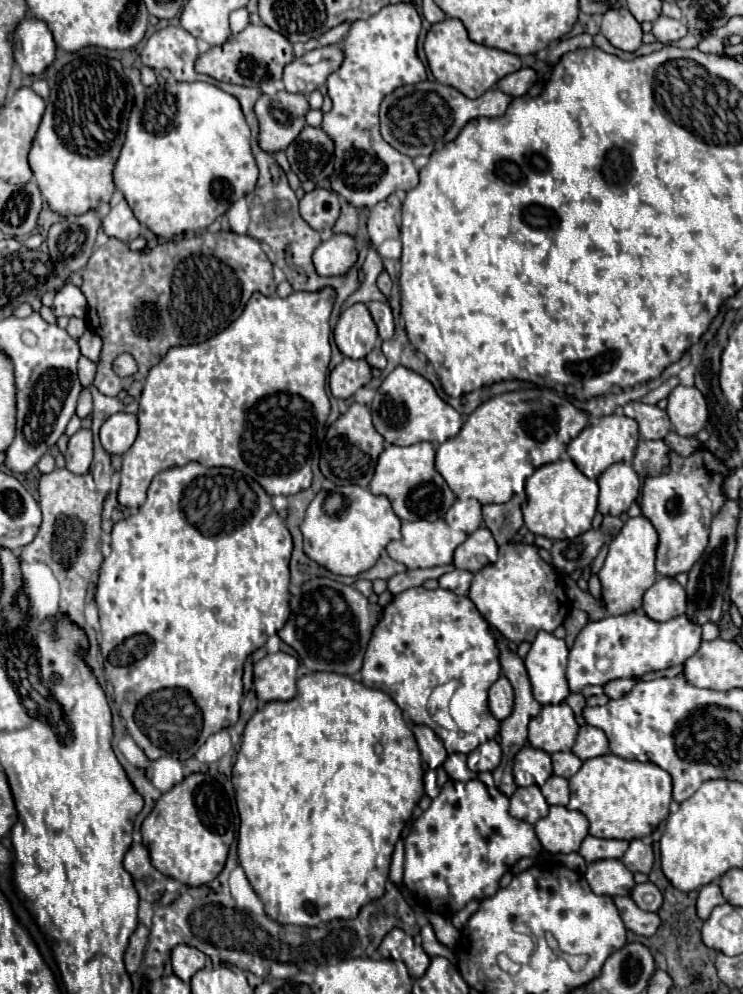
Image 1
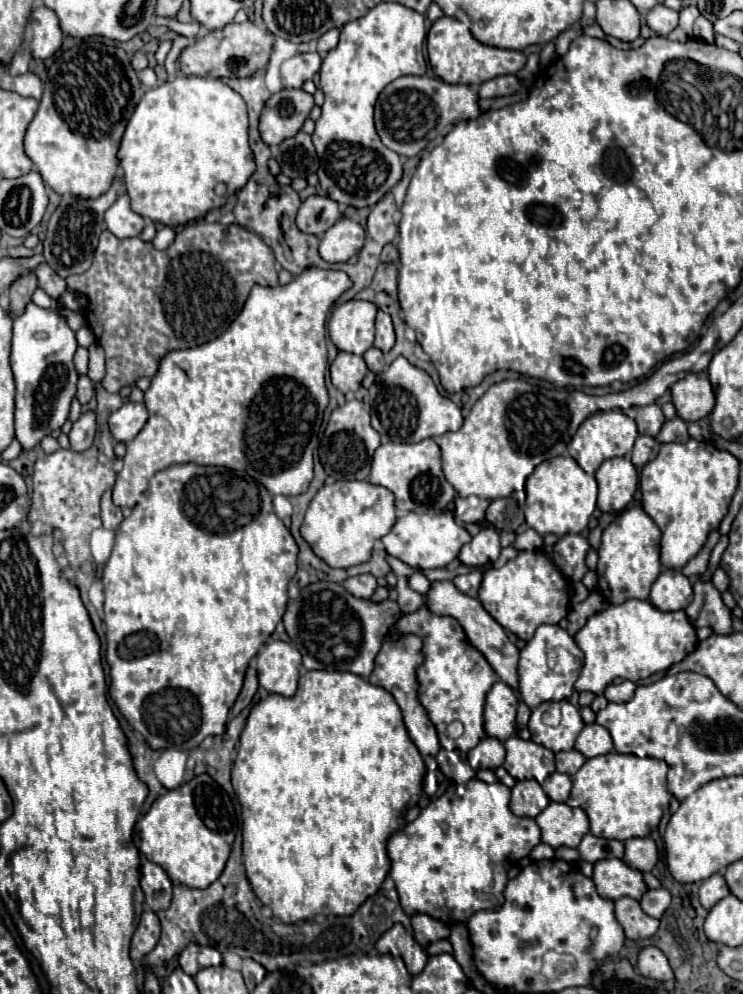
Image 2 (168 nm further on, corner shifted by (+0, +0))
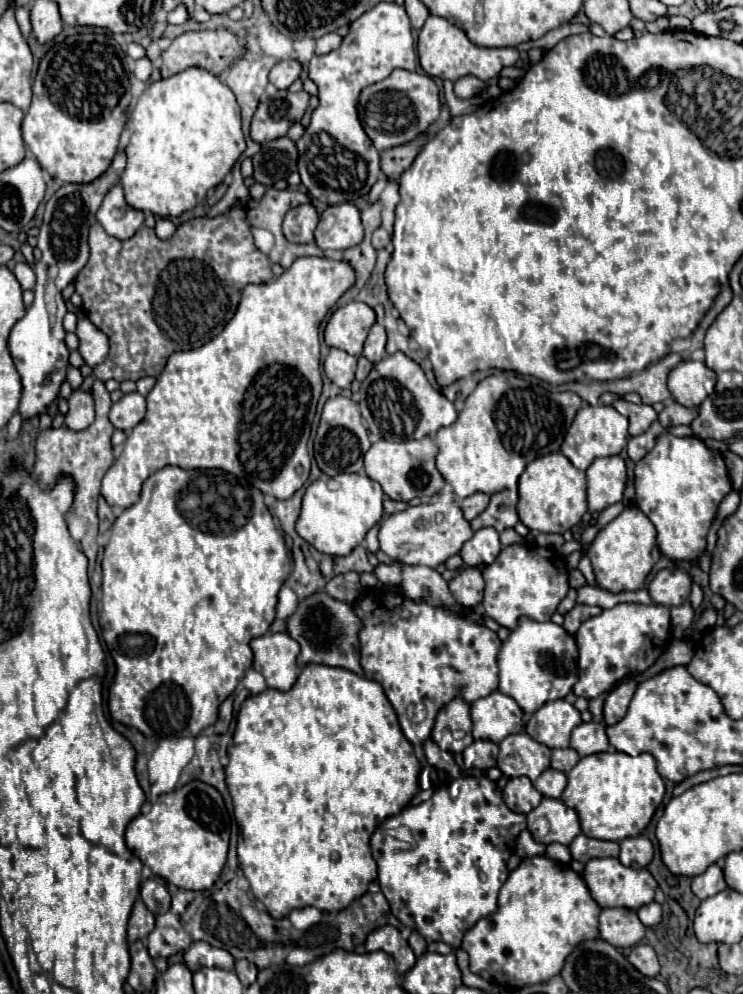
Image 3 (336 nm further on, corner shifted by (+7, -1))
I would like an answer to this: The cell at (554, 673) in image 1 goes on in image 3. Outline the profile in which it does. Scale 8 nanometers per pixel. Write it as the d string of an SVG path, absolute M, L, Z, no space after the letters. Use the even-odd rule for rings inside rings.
M521 618L499 652L499 690L509 694L521 710L533 714L543 704L565 698L577 682L577 646L575 638L563 626L553 622L535 622Z

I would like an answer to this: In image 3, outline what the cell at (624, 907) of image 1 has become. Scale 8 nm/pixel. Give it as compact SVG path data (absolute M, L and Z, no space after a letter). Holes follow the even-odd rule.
M603 908L599 916L599 932L609 944L619 948L631 948L645 936L645 926L637 918L635 910Z

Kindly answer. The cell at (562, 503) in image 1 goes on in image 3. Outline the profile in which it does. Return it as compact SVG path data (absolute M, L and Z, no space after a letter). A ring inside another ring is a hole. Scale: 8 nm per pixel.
M561 452L533 460L519 478L519 520L533 532L563 534L587 512L587 478Z

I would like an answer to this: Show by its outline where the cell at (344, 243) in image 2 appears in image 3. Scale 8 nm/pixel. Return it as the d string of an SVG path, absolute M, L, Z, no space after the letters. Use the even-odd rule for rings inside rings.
M345 202L329 206L315 230L315 242L321 250L347 250L363 240L363 224L359 210Z

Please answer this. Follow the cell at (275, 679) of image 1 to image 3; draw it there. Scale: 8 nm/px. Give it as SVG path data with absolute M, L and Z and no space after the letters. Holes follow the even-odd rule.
M287 632L265 634L265 636L259 636L259 638L253 638L251 650L253 650L253 656L255 656L253 668L259 674L263 674L269 688L285 692L295 684L295 680L297 680L297 662L295 660L297 660L297 654L299 654L299 646Z

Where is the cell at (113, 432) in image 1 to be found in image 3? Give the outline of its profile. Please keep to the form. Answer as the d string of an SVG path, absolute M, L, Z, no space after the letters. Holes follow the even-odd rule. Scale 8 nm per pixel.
M139 392L125 394L119 402L113 404L109 412L111 424L123 432L133 430L133 426L137 426L137 422L141 422L143 416L145 416L145 398Z

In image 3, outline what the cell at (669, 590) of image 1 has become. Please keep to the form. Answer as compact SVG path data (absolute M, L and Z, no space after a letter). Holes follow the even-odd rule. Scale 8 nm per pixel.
M659 570L649 584L649 596L661 606L681 606L691 592L691 578L683 570Z

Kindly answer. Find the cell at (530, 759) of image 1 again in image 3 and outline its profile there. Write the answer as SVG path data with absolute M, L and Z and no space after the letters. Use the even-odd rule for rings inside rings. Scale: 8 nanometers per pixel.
M513 734L509 738L503 738L499 742L499 764L497 768L507 778L527 776L531 780L537 780L537 776L549 768L551 762L551 750L527 734Z

